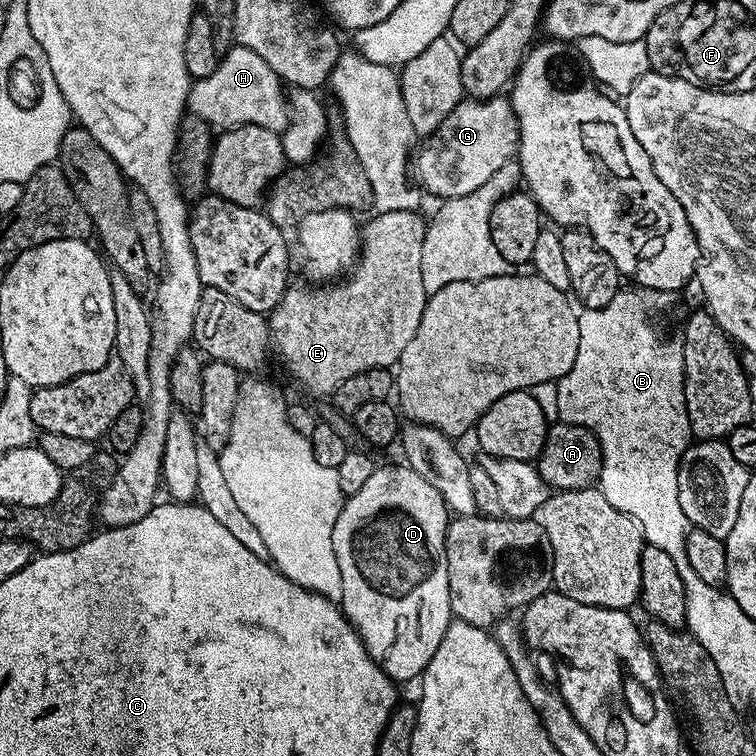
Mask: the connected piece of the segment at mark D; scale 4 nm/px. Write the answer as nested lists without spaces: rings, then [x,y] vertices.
[[[381,463],[374,470],[374,474],[370,474],[370,479],[362,486],[362,490],[358,490],[358,494],[345,499],[342,510],[338,514],[338,522],[334,522],[334,534],[332,535],[334,558],[338,558],[338,570],[342,574],[342,594],[338,601],[339,607],[342,609],[345,618],[356,628],[356,632],[366,646],[370,658],[393,682],[412,679],[415,681],[424,675],[430,658],[434,658],[434,650],[438,650],[438,642],[442,642],[442,634],[446,634],[449,624],[454,619],[450,606],[450,582],[446,570],[446,530],[450,523],[448,506],[442,498],[442,494],[438,490],[434,490],[434,486],[430,486],[430,482],[426,482],[426,478],[422,478],[422,474],[418,474],[409,468],[407,463],[399,463]]]

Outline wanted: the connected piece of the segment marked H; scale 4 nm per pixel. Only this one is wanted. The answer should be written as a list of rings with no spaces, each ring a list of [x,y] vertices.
[[[239,46],[231,47],[218,62],[220,65],[205,80],[191,85],[188,93],[191,111],[216,130],[236,128],[239,124],[257,124],[271,132],[283,133],[290,121],[289,97],[274,70],[258,58],[254,50]]]

